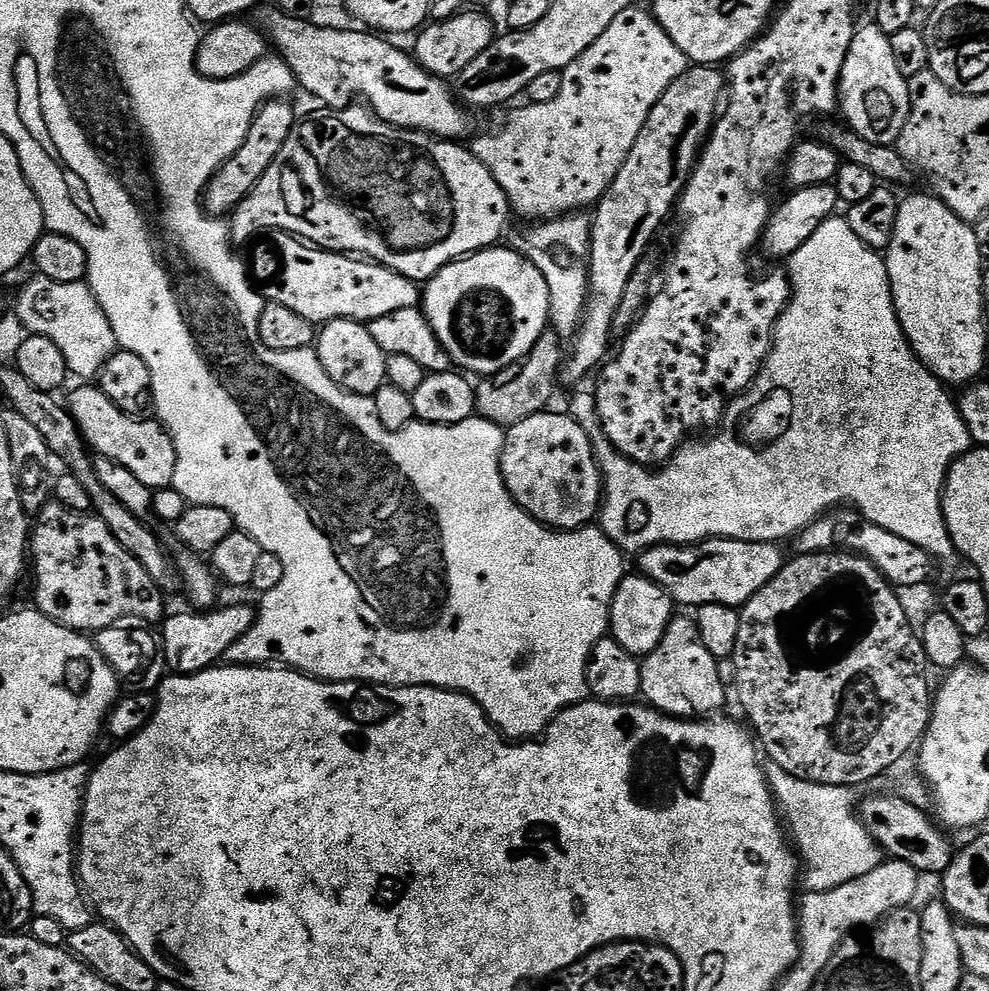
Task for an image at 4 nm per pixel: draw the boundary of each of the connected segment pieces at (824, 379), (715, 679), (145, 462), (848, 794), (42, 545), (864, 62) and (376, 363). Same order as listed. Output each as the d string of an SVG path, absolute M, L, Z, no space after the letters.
M833 214L828 220L798 246L798 250L786 261L786 275L792 286L792 298L785 306L780 320L776 323L776 331L772 337L772 349L752 385L745 388L724 409L722 423L717 436L709 440L692 438L680 445L667 464L653 470L643 464L636 464L626 458L606 438L596 413L595 395L576 396L572 400L570 414L586 430L592 439L592 449L600 467L600 478L604 482L604 495L598 513L598 527L619 546L625 554L639 554L659 544L686 544L695 546L701 540L723 538L725 540L753 540L754 542L784 542L801 532L810 522L825 515L837 506L851 506L870 522L882 526L882 530L890 530L890 534L898 534L898 538L906 538L906 542L914 542L914 546L922 546L937 561L955 557L957 551L952 544L948 527L944 521L944 483L948 477L950 466L960 456L967 454L973 447L970 430L966 430L966 422L962 422L957 401L948 397L949 389L940 383L927 366L912 353L906 334L898 322L896 307L892 301L892 287L888 277L888 265L885 257L877 249L866 246L854 230L850 230L847 219L843 215Z
M673 615L672 621L666 626L666 634L662 634L662 642L654 646L654 650L649 656L643 657L640 673L642 682L640 683L640 696L651 707L659 712L665 712L667 716L678 716L681 718L708 718L724 704L724 680L720 677L721 665L702 646L702 638L698 634L698 626L691 615Z
M95 383L81 384L84 385L69 394L66 407L80 428L80 434L89 449L96 456L104 456L108 460L118 462L118 466L126 466L126 470L130 470L139 482L151 490L172 487L176 451L164 425L152 418L128 416L118 410L118 406L114 406L114 402L110 402L110 398L106 398L104 391Z
M773 763L767 765L766 775L772 798L802 865L805 893L834 890L846 882L854 882L854 878L870 874L870 870L882 863L880 845L854 815L852 788L806 782Z
M55 502L45 504L35 517L34 527L30 532L30 572L31 568L35 611L76 632L95 634L103 628L114 628L121 622L131 621L128 620L131 616L136 622L160 622L165 619L165 593L161 592L154 578L150 578L150 574L142 570L138 558L122 550L118 538L110 534L106 522L102 522L95 514L75 512Z
M868 22L865 28L864 25L857 27L846 54L846 62L842 62L840 75L838 108L841 113L844 111L843 119L847 127L866 138L866 142L895 145L911 112L908 79L898 71L898 66L894 63L890 36L874 22Z
M329 320L319 329L314 347L326 374L338 386L359 396L375 397L377 390L387 381L388 353L374 342L367 323L358 320Z

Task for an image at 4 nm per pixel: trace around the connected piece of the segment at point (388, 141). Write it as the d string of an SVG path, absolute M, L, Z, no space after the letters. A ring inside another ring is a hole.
M349 106L335 110L320 110L313 116L308 116L299 121L293 128L290 138L286 138L286 146L278 150L278 158L262 174L262 178L254 186L254 190L241 202L236 211L230 216L230 235L233 245L247 245L249 241L260 235L265 230L278 232L291 232L293 236L317 247L324 248L328 252L342 252L351 254L357 258L371 260L373 264L381 264L398 274L402 274L408 280L427 282L438 274L447 264L453 264L461 260L463 256L469 256L472 252L480 252L483 248L491 248L499 245L508 228L508 216L510 217L510 205L502 186L494 182L490 170L479 160L463 143L453 142L443 138L429 136L426 132L418 132L411 128L396 128L387 124L379 116L373 114L367 107Z

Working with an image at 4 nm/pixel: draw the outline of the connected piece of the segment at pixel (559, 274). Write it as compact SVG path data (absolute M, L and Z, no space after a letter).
M565 214L537 223L524 236L522 251L542 270L550 290L548 314L551 327L562 338L573 335L584 317L588 296L588 269L586 261L591 250L591 223L584 214Z

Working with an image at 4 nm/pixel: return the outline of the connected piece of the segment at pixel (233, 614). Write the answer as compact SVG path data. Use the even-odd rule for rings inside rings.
M232 604L229 608L219 608L187 610L188 612L180 612L177 616L169 615L163 621L164 663L173 673L189 676L223 661L226 650L230 650L232 643L242 638L242 634L246 634L256 620L257 609L253 605L252 608L248 604Z

